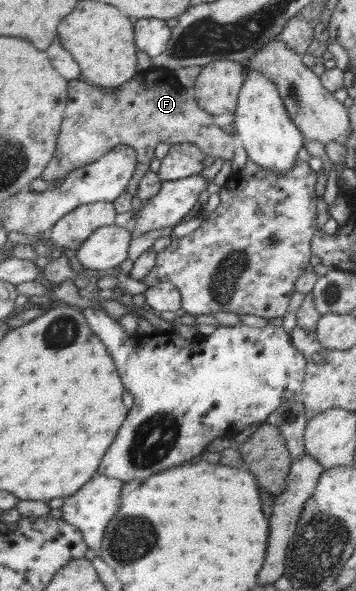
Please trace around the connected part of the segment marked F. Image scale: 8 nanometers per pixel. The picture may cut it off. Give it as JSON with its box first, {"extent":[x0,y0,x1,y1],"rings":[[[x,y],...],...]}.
{"extent":[41,68,238,200],"rings":[[[165,68],[137,71],[132,79],[112,93],[74,79],[70,81],[68,105],[64,109],[56,151],[41,178],[46,183],[63,181],[70,171],[96,161],[116,145],[126,144],[134,148],[136,153],[136,169],[126,193],[133,195],[136,200],[139,182],[155,158],[154,149],[158,143],[196,144],[205,155],[224,160],[232,159],[238,144],[234,134],[216,125],[213,116],[198,107],[192,91],[177,81],[174,72]]]}

